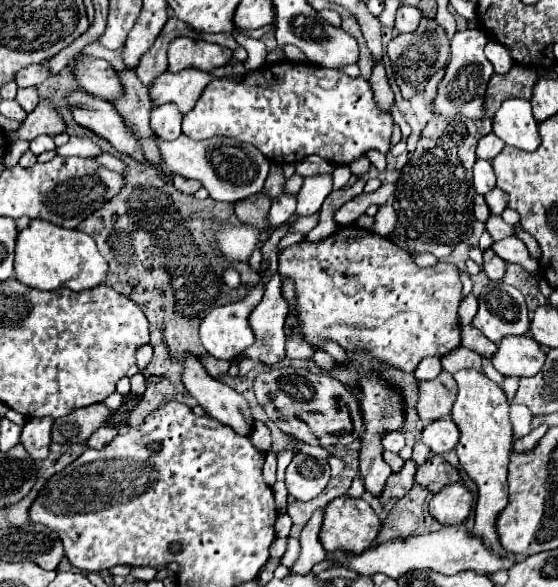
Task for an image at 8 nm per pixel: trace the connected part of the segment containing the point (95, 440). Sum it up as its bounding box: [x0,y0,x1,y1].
[88,426,118,450]

